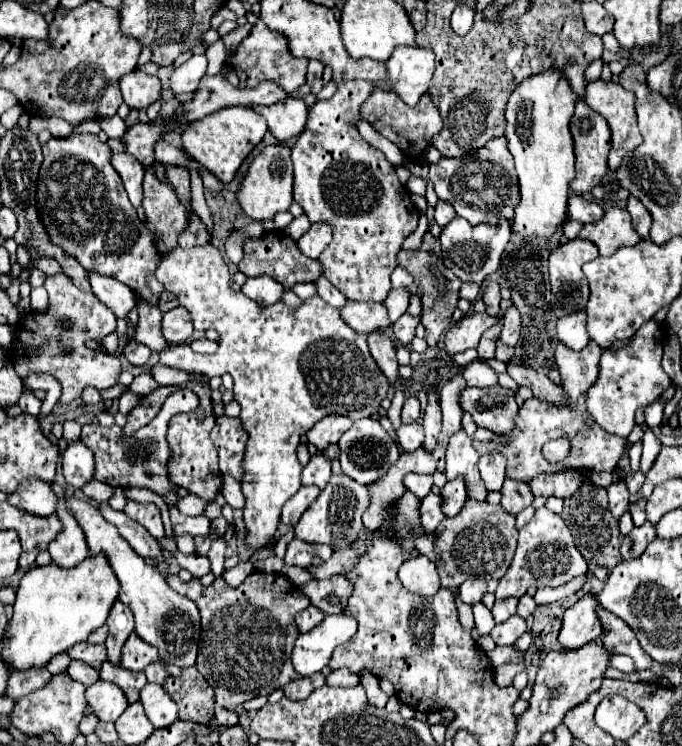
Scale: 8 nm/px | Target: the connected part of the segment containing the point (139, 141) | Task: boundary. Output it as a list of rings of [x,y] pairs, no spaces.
[[[138,123],[122,135],[126,153],[134,155],[142,165],[155,162],[154,145],[164,131],[174,129],[174,125],[156,125],[156,123]]]

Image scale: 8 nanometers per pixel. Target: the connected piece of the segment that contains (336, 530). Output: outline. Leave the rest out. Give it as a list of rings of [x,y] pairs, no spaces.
[[[332,475],[324,491],[316,497],[312,507],[304,511],[300,523],[294,527],[294,535],[306,543],[326,543],[332,549],[346,547],[362,531],[362,515],[368,509],[368,487],[356,483],[348,475]]]

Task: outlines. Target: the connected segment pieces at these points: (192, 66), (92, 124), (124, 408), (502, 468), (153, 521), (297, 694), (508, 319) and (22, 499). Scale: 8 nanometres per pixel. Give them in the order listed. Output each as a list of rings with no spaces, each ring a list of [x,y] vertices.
[[[192,55],[182,67],[174,69],[174,73],[170,77],[170,87],[172,87],[174,95],[196,91],[200,79],[206,73],[206,65],[208,65],[206,55]]]
[[[88,119],[88,121],[82,121],[80,125],[74,127],[72,135],[76,135],[76,133],[92,133],[92,135],[98,135],[100,133],[100,125],[98,125],[98,121]]]
[[[126,391],[120,399],[120,405],[118,405],[118,411],[122,413],[122,415],[128,415],[128,411],[134,407],[134,405],[138,405],[138,401],[140,401],[140,395],[136,395],[136,393],[132,393],[132,391]]]
[[[496,451],[496,455],[482,455],[478,461],[478,469],[486,489],[490,491],[502,489],[502,483],[506,479],[506,459],[504,455],[500,455],[500,451]]]
[[[128,501],[124,507],[124,513],[132,519],[136,519],[138,523],[142,523],[146,527],[146,531],[152,537],[162,537],[164,535],[164,525],[162,525],[162,517],[160,517],[160,509],[154,503],[140,503],[140,501]]]
[[[316,673],[314,677],[296,679],[296,681],[288,683],[288,685],[284,685],[282,689],[284,689],[284,695],[286,695],[288,699],[292,699],[292,701],[302,701],[302,699],[306,699],[306,697],[308,697],[316,687],[320,687],[320,685],[324,685],[324,675],[322,675],[322,673]]]
[[[510,307],[504,313],[504,327],[500,333],[500,341],[506,345],[516,345],[520,339],[520,313],[516,307]]]
[[[38,479],[24,481],[16,493],[8,496],[10,505],[40,517],[52,515],[56,511],[56,501],[58,497],[52,493],[50,485]]]

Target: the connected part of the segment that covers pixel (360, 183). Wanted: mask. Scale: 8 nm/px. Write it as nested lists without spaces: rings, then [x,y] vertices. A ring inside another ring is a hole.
[[[346,81],[338,83],[336,93],[326,101],[316,101],[310,107],[308,123],[302,135],[292,147],[294,161],[294,201],[304,209],[310,221],[328,221],[334,231],[332,243],[320,253],[318,261],[324,267],[324,277],[340,289],[348,299],[356,301],[384,301],[390,291],[390,275],[396,267],[396,253],[404,239],[416,231],[418,209],[412,205],[406,187],[396,177],[394,165],[386,155],[368,145],[358,133],[356,123],[360,121],[360,103],[372,93],[368,81]]]

